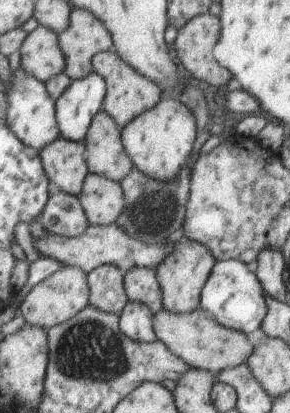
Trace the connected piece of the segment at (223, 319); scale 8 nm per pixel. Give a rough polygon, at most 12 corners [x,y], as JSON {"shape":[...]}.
{"shape":[[237,260],[214,263],[199,308],[246,335],[267,314],[255,273]]}

